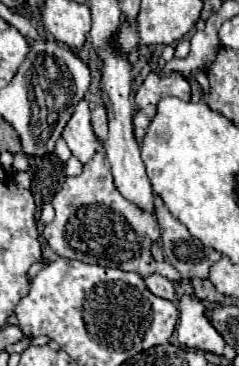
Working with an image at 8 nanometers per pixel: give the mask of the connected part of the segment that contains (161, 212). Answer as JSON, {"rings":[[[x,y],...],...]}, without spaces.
{"rings":[[[155,197],[155,217],[161,229],[165,261],[169,261],[185,279],[209,279],[209,269],[221,259],[221,253],[191,237],[187,227],[167,211],[159,197]]]}

